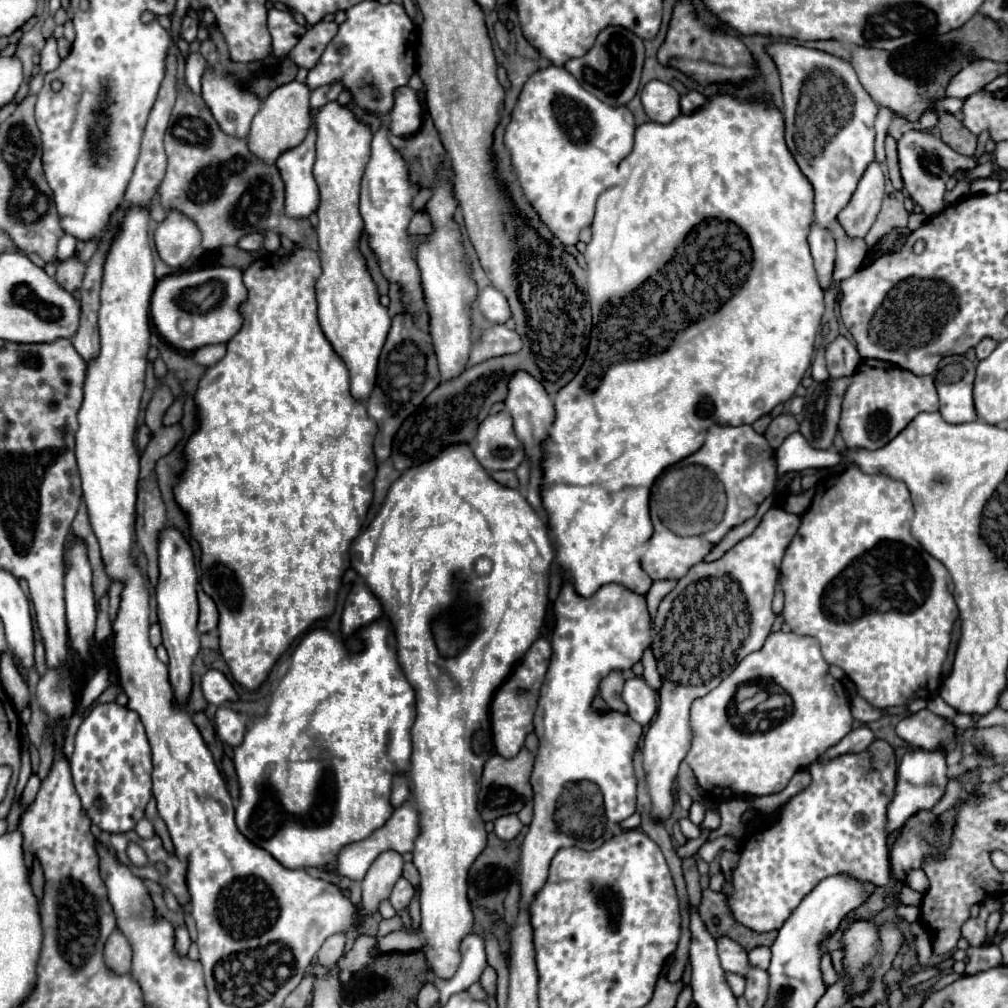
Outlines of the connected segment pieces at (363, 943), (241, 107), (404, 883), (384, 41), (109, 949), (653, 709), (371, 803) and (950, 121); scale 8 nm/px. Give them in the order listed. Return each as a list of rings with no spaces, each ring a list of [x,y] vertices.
[[[359,935],[359,937],[357,937],[353,949],[351,949],[343,959],[339,959],[339,963],[337,963],[337,965],[341,967],[341,971],[339,971],[341,983],[349,981],[349,977],[351,977],[355,971],[363,969],[365,965],[369,965],[369,961],[373,961],[373,959],[377,957],[377,953],[373,951],[375,943],[377,943],[375,937],[369,937],[369,935]]]
[[[211,69],[203,75],[203,101],[211,109],[221,131],[237,139],[247,137],[251,119],[261,105],[259,97],[245,93],[229,77]]]
[[[399,879],[397,883],[395,883],[395,887],[393,887],[393,893],[391,893],[391,903],[393,903],[393,907],[395,907],[395,911],[401,911],[401,909],[405,909],[407,905],[409,905],[409,901],[413,899],[413,895],[415,895],[415,889],[413,889],[413,885],[407,881],[407,879]]]
[[[361,1],[345,11],[347,21],[339,25],[339,33],[333,37],[333,41],[327,45],[325,53],[321,55],[321,61],[317,67],[309,71],[307,85],[309,89],[315,89],[319,85],[341,81],[345,89],[353,93],[353,101],[367,111],[387,115],[393,107],[393,91],[401,85],[407,85],[409,77],[415,73],[415,53],[417,53],[417,29],[411,21],[411,17],[405,13],[403,5],[389,3],[381,5],[379,1]]]
[[[115,929],[105,943],[105,951],[103,951],[105,965],[115,975],[125,975],[131,969],[131,955],[133,955],[133,951],[131,951],[129,941],[125,941],[123,933],[119,929]]]
[[[641,677],[625,681],[623,701],[629,707],[629,717],[643,727],[649,725],[657,713],[657,695]]]
[[[387,619],[371,623],[359,635],[361,635],[365,647],[363,647],[363,651],[353,653],[345,645],[345,639],[335,639],[325,629],[315,629],[311,633],[307,633],[301,639],[301,643],[297,645],[295,653],[291,655],[289,671],[285,673],[285,677],[279,681],[277,689],[271,695],[271,703],[269,703],[267,715],[261,717],[261,719],[255,719],[249,725],[243,743],[239,747],[235,747],[233,763],[235,763],[239,785],[241,785],[241,795],[239,795],[239,803],[237,803],[237,815],[235,815],[237,827],[255,845],[267,849],[287,869],[317,867],[317,869],[331,871],[333,865],[335,865],[335,855],[339,853],[341,847],[345,847],[345,845],[349,845],[353,841],[361,841],[361,839],[369,837],[375,829],[379,829],[389,819],[389,815],[393,813],[393,807],[389,803],[391,775],[395,775],[399,771],[405,773],[405,769],[409,765],[409,749],[411,749],[409,729],[411,729],[413,717],[415,717],[415,693],[413,693],[413,687],[407,683],[407,679],[403,677],[403,673],[399,669],[397,651],[395,651],[395,637],[387,635]]]
[[[951,113],[939,115],[939,129],[941,139],[961,155],[973,155],[977,147],[977,137]]]

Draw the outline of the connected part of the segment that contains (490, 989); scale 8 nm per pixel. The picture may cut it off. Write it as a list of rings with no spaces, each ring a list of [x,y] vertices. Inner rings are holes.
[[[487,967],[487,969],[485,969],[485,973],[481,975],[479,983],[483,985],[483,989],[485,989],[485,993],[487,993],[487,999],[489,999],[489,997],[495,997],[495,991],[497,991],[497,973],[495,973],[493,967]]]

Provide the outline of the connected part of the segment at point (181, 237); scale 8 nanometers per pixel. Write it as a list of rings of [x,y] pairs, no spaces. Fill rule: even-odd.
[[[167,213],[167,219],[159,223],[155,231],[155,247],[165,265],[179,269],[201,243],[201,231],[193,221],[181,217],[181,213]]]

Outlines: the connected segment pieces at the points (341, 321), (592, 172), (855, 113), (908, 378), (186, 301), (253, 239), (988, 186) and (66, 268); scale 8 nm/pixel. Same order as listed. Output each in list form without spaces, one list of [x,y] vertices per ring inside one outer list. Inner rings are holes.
[[[329,101],[327,105],[313,109],[311,115],[317,131],[317,161],[313,175],[321,191],[321,205],[317,209],[317,239],[323,275],[315,287],[319,323],[325,337],[349,369],[351,395],[355,399],[365,399],[369,397],[369,389],[373,389],[377,357],[391,327],[387,307],[379,303],[377,285],[373,283],[365,257],[359,251],[359,239],[363,233],[363,219],[359,215],[359,185],[371,153],[373,133],[369,125],[357,121],[349,107],[339,105],[337,101]]]
[[[545,67],[531,75],[525,83],[519,101],[513,109],[513,119],[505,131],[505,145],[511,151],[513,167],[525,189],[525,197],[531,201],[545,225],[565,245],[579,241],[579,231],[593,221],[595,201],[605,191],[607,177],[617,171],[621,159],[633,149],[635,121],[627,107],[611,107],[593,97],[589,91],[577,85],[577,79],[563,67]]]
[[[789,43],[769,45],[767,51],[777,63],[781,77],[787,147],[815,189],[817,225],[831,227],[839,211],[849,203],[853,189],[857,189],[865,165],[875,159],[873,123],[877,117],[877,105],[869,93],[865,93],[855,69],[845,59]],[[825,75],[831,75],[827,87],[823,81]],[[825,95],[829,95],[829,99],[823,99]]]
[[[863,359],[857,371],[851,375],[851,385],[845,391],[839,433],[847,449],[879,449],[885,447],[915,415],[923,411],[939,411],[937,391],[931,375],[917,377],[915,373],[905,371],[889,361]],[[885,421],[887,433],[883,433]]]
[[[211,267],[163,277],[151,299],[151,319],[161,337],[181,351],[195,351],[211,343],[227,343],[243,325],[239,305],[247,299],[241,271]]]
[[[251,233],[249,237],[243,237],[243,239],[241,239],[241,245],[239,245],[239,247],[245,249],[245,251],[257,251],[257,249],[263,247],[263,235]]]
[[[993,178],[977,179],[970,185],[972,194],[994,194],[1000,190],[1000,181]]]
[[[71,257],[63,263],[57,265],[57,275],[55,275],[55,281],[69,293],[77,291],[81,287],[81,281],[83,281],[83,275],[85,275],[85,263],[81,263],[77,257]]]

